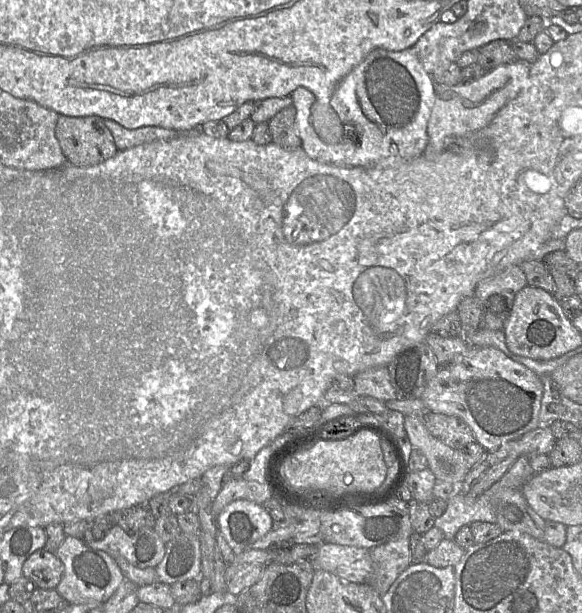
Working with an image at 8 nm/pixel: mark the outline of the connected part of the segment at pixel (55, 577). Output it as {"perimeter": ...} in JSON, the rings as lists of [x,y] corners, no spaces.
{"perimeter":[[[44,547],[27,558],[22,570],[23,576],[32,579],[38,588],[56,589],[62,579],[64,565],[55,553]]]}

